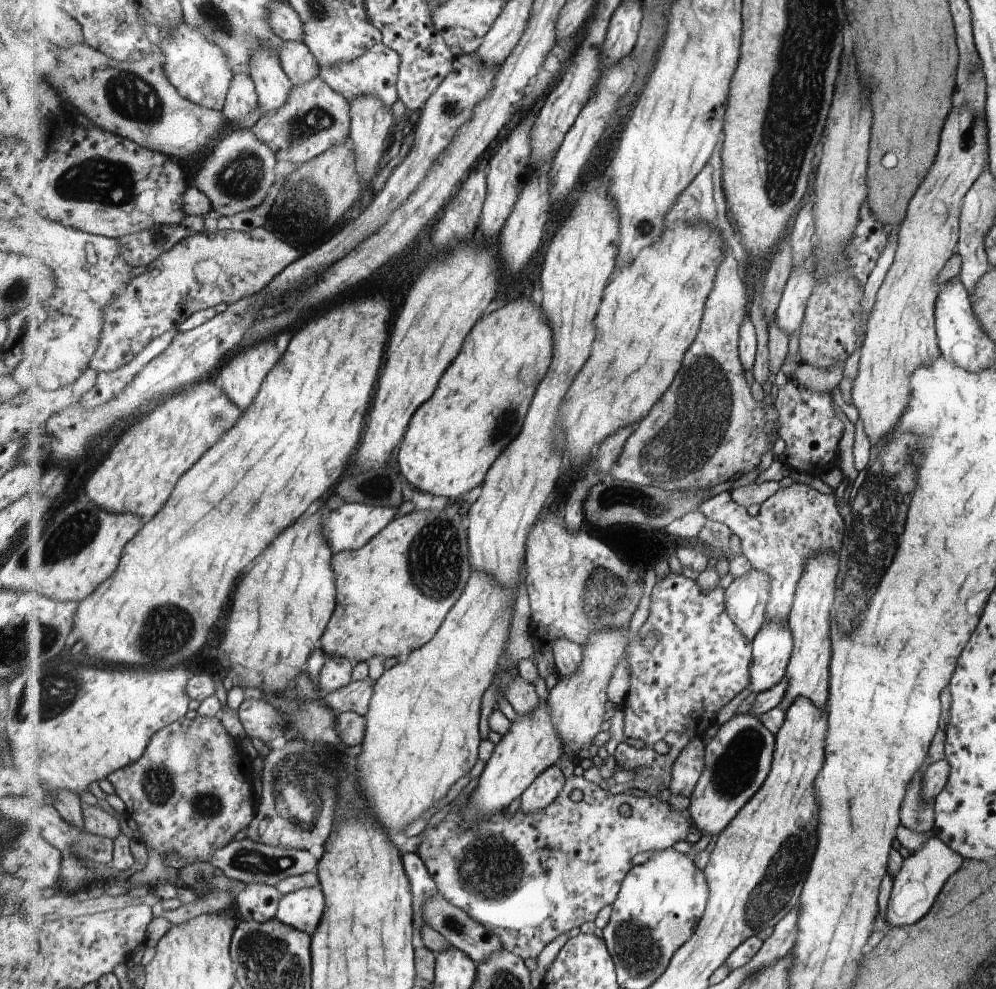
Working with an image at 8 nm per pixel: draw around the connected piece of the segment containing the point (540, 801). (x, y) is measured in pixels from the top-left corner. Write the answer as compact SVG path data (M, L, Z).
M559 764L550 766L521 796L521 810L534 813L549 806L559 796L566 783Z

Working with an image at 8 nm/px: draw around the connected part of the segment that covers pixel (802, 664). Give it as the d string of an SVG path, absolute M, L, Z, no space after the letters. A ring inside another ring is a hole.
M825 555L811 562L800 580L796 600L790 614L795 650L788 666L787 675L790 676L791 682L785 700L781 704L783 710L787 710L797 697L813 699L813 702L821 706L825 704L829 696L831 658L833 658L833 640L829 632L831 632L833 619L835 619L837 572L839 572L837 557Z

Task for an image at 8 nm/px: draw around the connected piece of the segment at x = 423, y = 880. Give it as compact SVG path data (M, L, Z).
M404 852L404 867L407 871L408 877L411 881L412 896L415 906L415 930L416 936L420 934L420 930L423 925L427 925L424 922L422 916L422 908L427 895L432 895L437 890L438 886L435 879L430 875L425 861L421 858L421 855L414 852Z

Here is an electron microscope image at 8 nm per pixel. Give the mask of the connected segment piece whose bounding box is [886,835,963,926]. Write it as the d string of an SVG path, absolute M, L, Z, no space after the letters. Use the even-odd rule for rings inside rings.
M932 835L917 850L902 859L899 872L892 882L886 908L889 926L907 926L923 918L935 902L941 886L962 865L962 861L960 854L953 852L940 838Z

